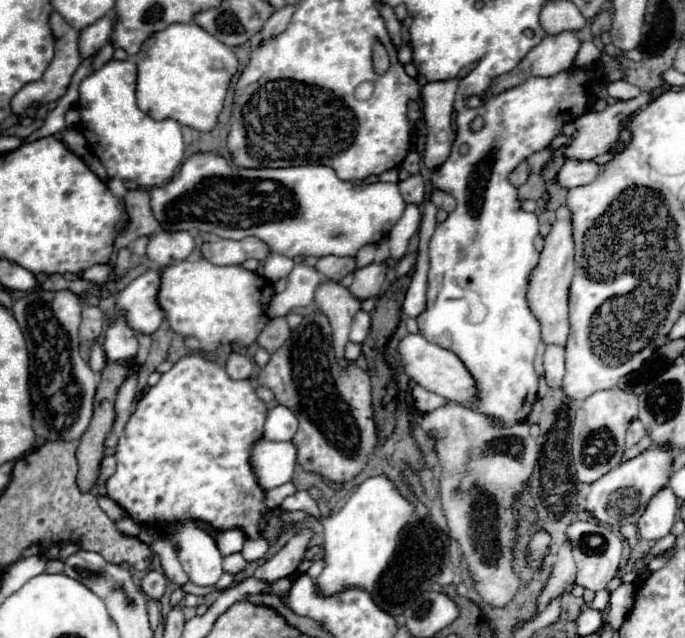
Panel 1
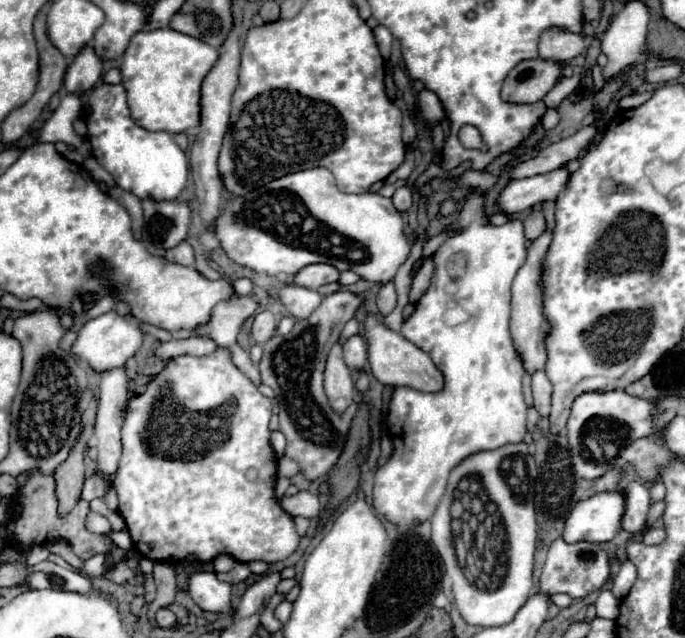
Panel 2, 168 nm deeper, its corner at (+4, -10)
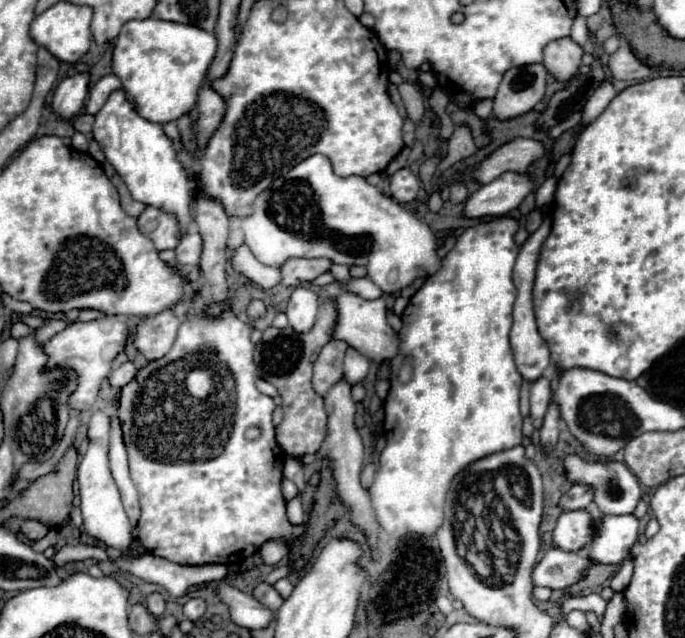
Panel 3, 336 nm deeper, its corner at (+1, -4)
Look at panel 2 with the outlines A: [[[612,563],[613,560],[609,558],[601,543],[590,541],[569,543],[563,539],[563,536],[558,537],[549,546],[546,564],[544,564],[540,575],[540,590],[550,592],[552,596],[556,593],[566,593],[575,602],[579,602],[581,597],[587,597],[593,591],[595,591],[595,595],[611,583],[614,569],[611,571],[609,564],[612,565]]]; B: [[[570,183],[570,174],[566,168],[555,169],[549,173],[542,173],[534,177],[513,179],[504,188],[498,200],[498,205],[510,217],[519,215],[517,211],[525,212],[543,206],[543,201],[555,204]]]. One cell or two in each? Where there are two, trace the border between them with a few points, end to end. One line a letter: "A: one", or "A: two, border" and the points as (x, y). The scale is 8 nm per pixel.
A: one
B: one

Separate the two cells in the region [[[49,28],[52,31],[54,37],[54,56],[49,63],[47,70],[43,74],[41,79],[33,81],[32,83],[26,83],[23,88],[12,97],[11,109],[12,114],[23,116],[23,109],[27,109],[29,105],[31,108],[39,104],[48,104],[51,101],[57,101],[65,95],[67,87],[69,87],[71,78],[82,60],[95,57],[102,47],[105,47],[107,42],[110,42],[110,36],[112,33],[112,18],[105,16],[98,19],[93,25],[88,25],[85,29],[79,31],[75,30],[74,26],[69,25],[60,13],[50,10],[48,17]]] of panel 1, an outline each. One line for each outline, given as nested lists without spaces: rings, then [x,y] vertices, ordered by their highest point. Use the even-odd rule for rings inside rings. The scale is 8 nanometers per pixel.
[[[52,9],[48,17],[48,24],[54,37],[54,56],[41,79],[33,81],[32,83],[26,83],[23,88],[12,97],[10,104],[12,114],[23,116],[23,109],[27,109],[29,105],[33,108],[35,105],[48,104],[51,101],[61,99],[67,92],[67,87],[70,85],[73,74],[75,74],[75,71],[79,68],[79,64],[82,62],[82,57],[79,56],[78,49],[80,31],[75,30],[74,26],[69,25],[69,23],[61,17],[60,13]]]
[[[105,16],[80,31],[78,49],[82,60],[95,57],[102,47],[105,47],[107,42],[110,42],[112,24],[112,18]]]

